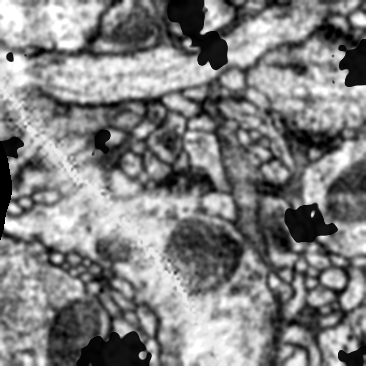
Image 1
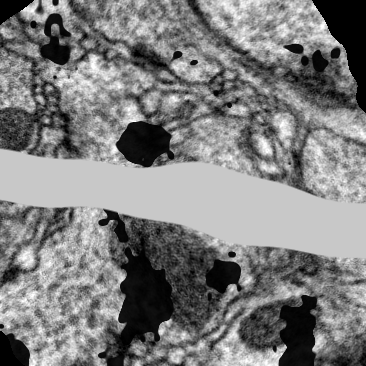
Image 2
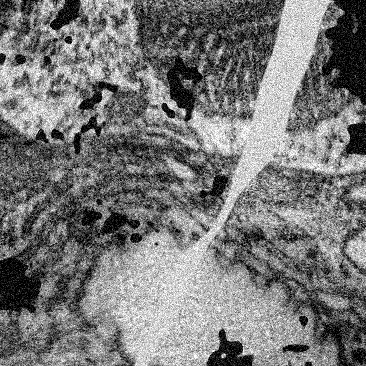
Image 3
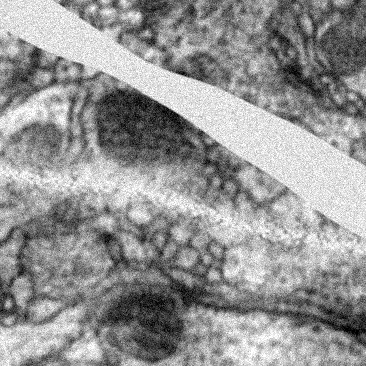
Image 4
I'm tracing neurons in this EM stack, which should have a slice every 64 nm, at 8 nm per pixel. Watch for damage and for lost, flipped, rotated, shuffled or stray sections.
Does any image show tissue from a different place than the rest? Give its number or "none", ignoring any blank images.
3

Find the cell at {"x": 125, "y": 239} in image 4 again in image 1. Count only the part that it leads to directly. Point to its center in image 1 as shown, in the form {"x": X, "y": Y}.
{"x": 234, "y": 79}

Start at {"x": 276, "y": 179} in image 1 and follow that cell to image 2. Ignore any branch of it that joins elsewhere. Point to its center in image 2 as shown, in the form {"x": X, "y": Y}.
{"x": 279, "y": 256}

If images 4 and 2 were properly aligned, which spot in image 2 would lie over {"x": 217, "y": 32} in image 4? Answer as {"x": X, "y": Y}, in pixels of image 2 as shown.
{"x": 94, "y": 267}

